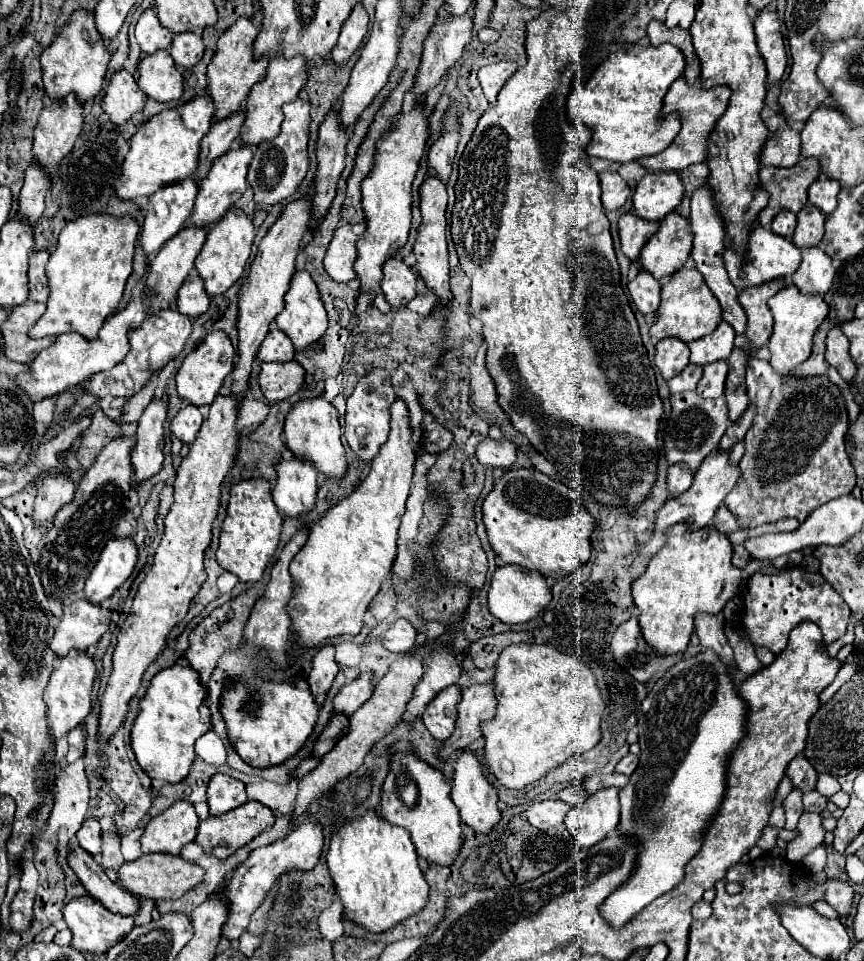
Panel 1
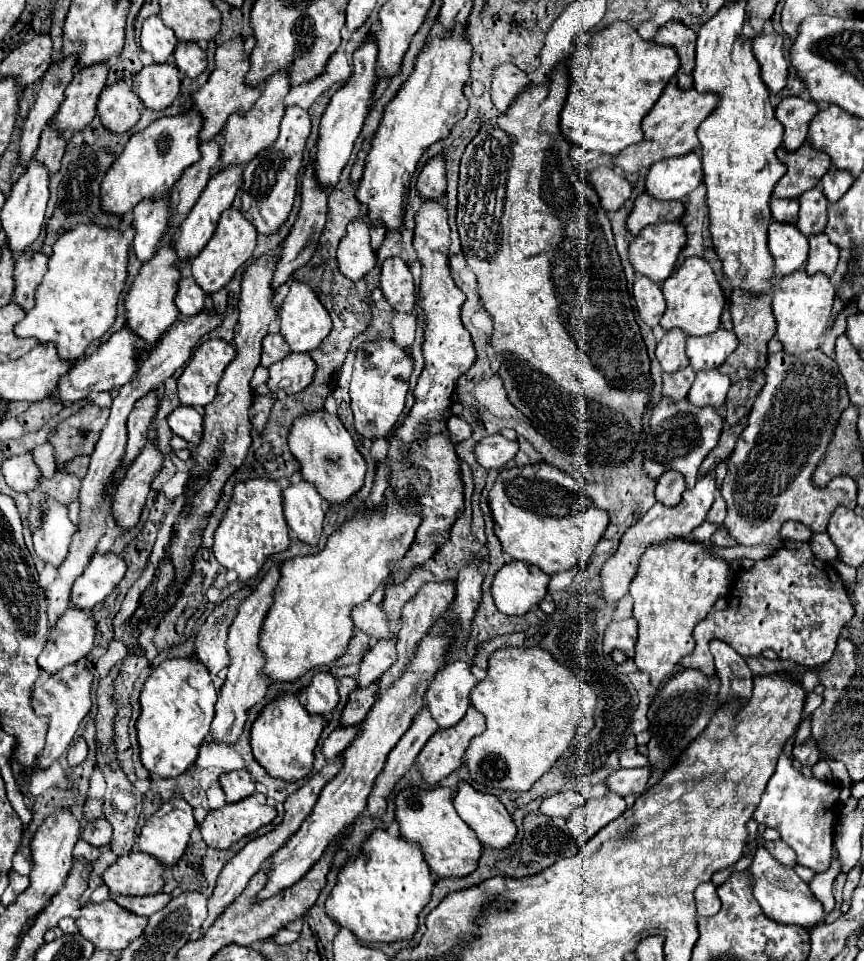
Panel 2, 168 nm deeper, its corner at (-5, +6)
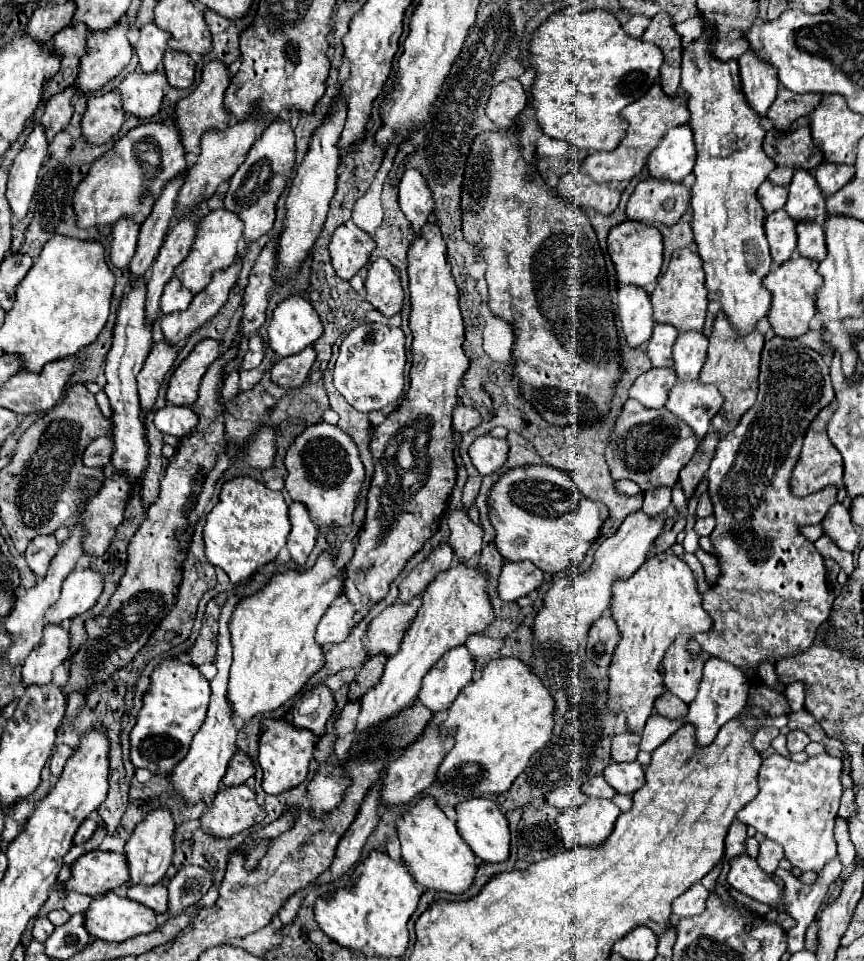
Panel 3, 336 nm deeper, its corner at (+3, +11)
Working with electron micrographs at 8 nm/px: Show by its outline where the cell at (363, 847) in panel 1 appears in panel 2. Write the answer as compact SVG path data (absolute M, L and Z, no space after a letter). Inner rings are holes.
M376 829L362 845L362 853L344 865L324 909L336 925L352 931L360 941L410 941L418 929L418 915L430 901L432 887L434 883L420 849L404 837L396 839L384 829Z

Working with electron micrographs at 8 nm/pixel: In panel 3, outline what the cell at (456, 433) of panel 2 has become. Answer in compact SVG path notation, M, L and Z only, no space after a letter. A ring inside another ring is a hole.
M456 406L454 408L454 418L452 418L452 428L460 434L476 428L480 424L480 414L474 408L468 406Z

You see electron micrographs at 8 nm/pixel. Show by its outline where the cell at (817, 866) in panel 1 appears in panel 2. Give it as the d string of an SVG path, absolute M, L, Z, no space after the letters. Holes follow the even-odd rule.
M786 755L778 757L778 767L768 781L760 805L754 811L754 821L758 825L776 829L784 843L788 843L796 855L798 865L822 873L830 867L832 857L832 837L836 817L840 817L840 785L834 781L820 781L816 777L804 777L792 767Z

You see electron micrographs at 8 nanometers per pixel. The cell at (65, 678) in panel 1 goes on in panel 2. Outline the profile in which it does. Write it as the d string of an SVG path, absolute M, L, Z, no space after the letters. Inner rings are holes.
M74 663L66 669L62 669L58 675L48 677L48 681L42 687L36 687L32 691L32 709L34 709L34 713L50 717L48 731L46 731L46 745L44 745L42 753L36 757L34 769L48 769L70 747L70 743L72 743L72 739L78 731L80 721L88 715L90 705L92 705L90 685L92 685L92 673L84 665Z

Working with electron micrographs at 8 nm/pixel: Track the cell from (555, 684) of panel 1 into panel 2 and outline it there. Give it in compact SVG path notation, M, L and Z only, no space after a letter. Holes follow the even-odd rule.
M500 649L494 651L488 663L486 679L480 681L470 693L472 707L484 715L486 729L482 735L474 737L466 749L466 767L470 773L470 781L478 791L528 791L568 749L576 727L586 721L592 727L596 695L584 685L572 671L562 667L548 651L542 649Z

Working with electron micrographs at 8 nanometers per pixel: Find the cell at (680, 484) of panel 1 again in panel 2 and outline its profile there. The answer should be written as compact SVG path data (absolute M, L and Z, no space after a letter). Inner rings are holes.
M664 473L656 483L656 499L666 507L678 505L682 501L682 493L684 481L680 473Z

